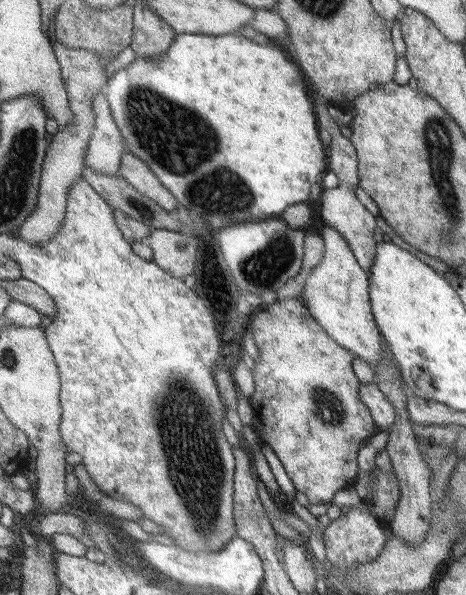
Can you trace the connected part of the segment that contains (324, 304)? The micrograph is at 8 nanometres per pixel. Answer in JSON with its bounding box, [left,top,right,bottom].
[298,226,382,367]

